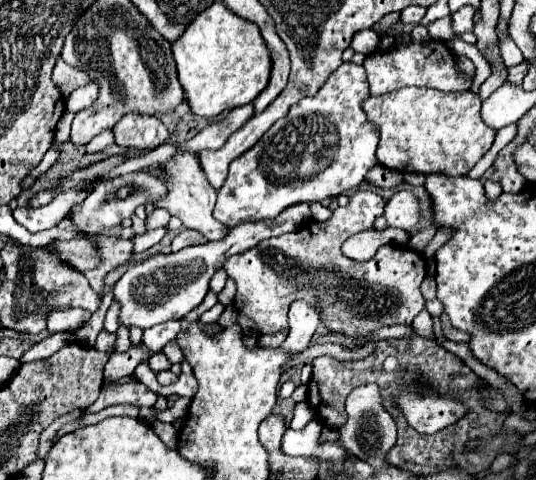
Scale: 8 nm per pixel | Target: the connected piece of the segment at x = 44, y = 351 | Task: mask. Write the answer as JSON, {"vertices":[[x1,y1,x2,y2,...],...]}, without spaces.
{"vertices":[[66,332,53,334,43,339,40,343,33,345,26,353,23,354,19,361,20,363,26,363,48,358,70,341,75,342,75,340,74,335,69,335,69,333]]}

